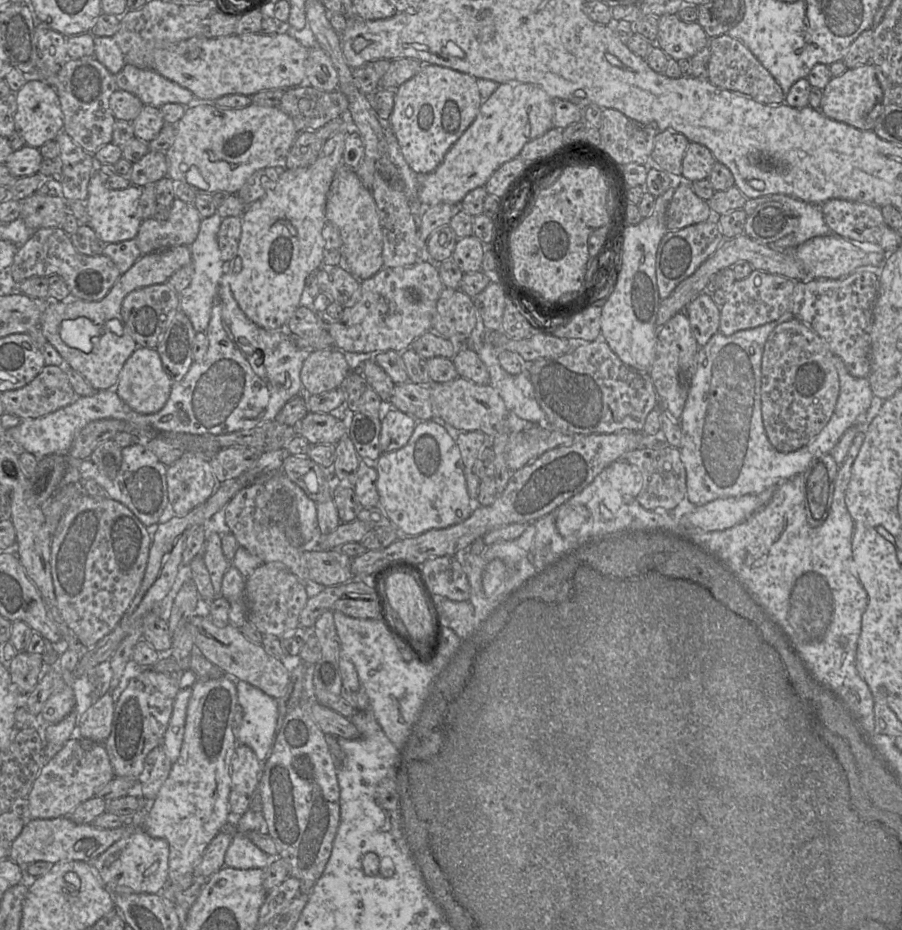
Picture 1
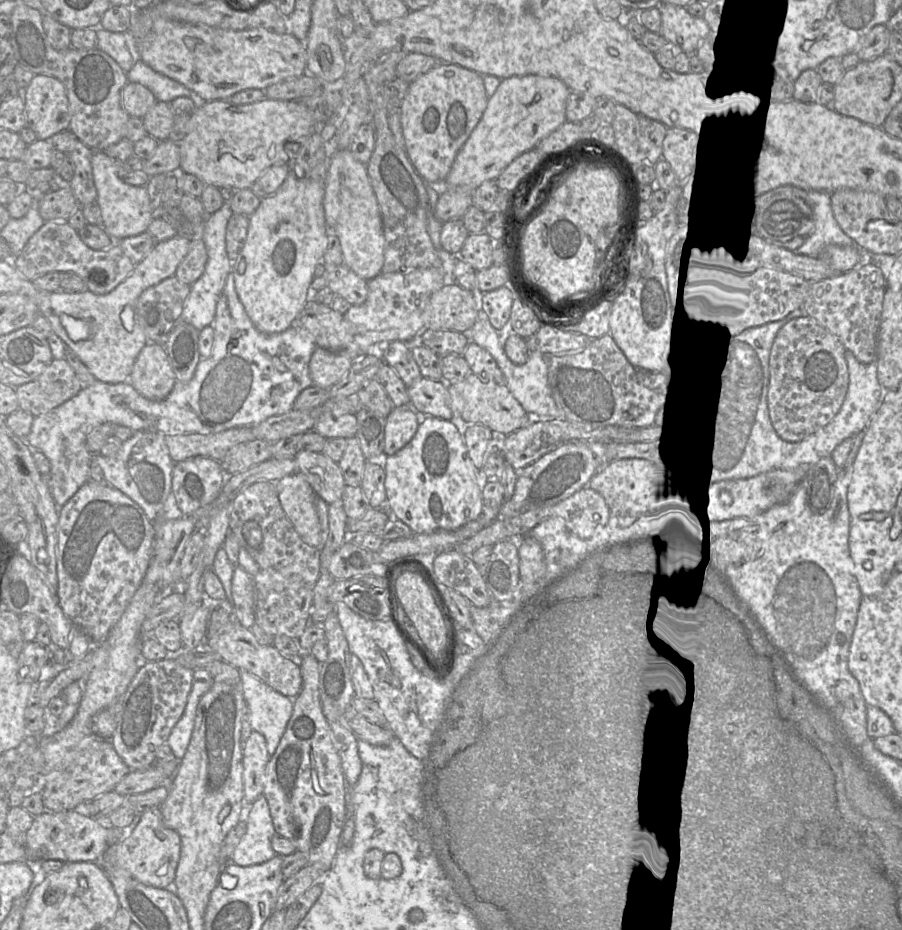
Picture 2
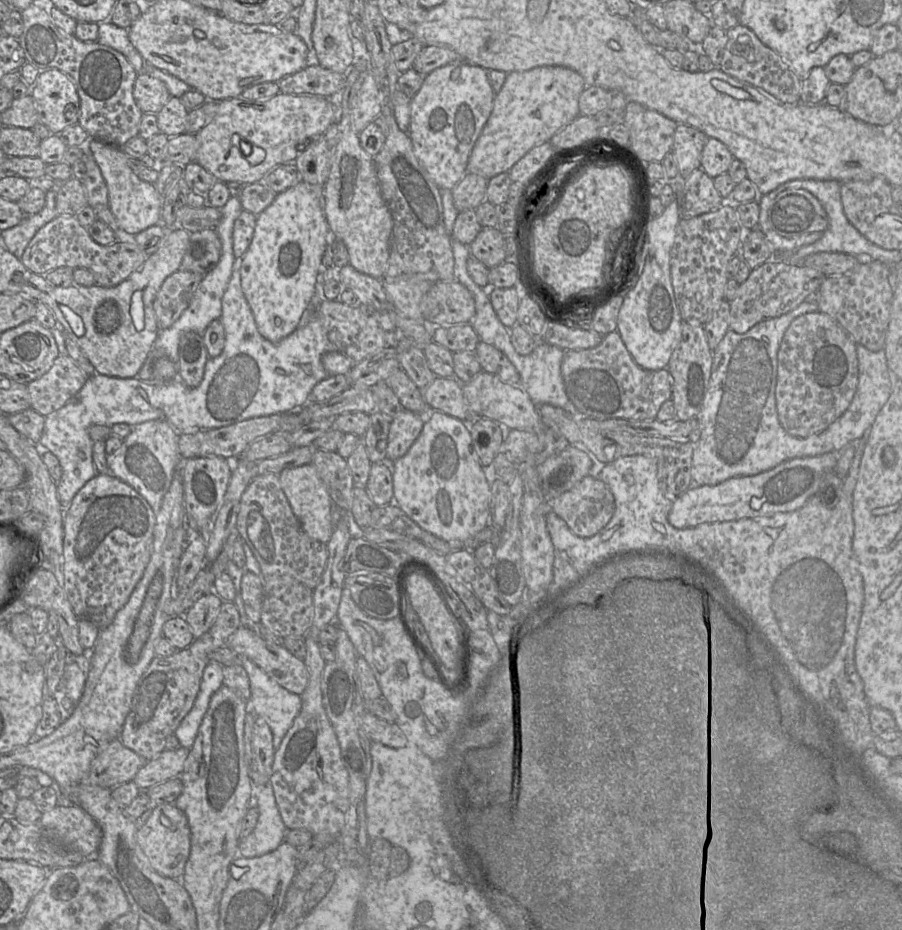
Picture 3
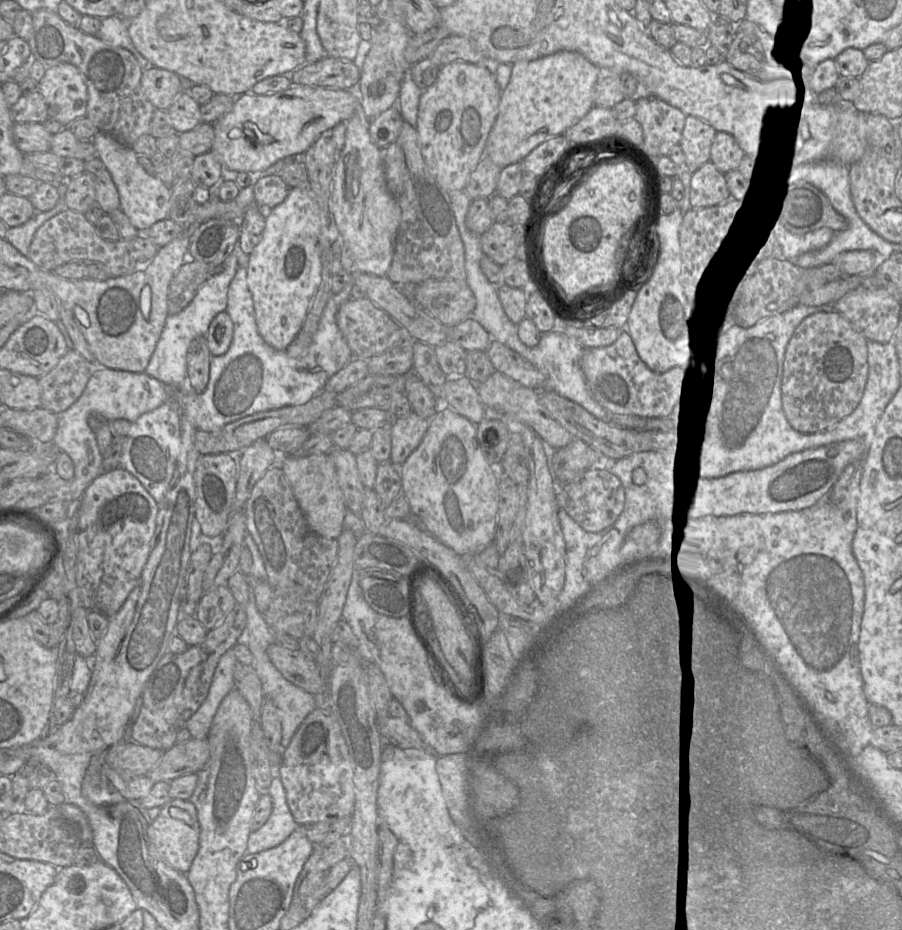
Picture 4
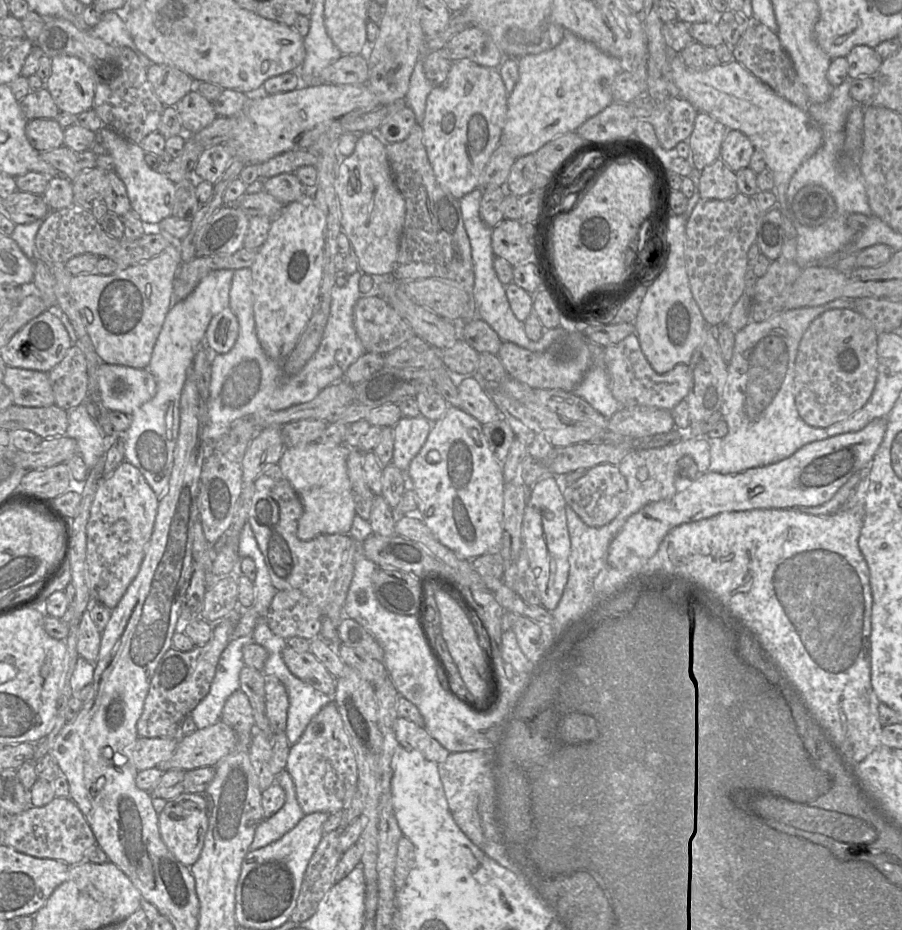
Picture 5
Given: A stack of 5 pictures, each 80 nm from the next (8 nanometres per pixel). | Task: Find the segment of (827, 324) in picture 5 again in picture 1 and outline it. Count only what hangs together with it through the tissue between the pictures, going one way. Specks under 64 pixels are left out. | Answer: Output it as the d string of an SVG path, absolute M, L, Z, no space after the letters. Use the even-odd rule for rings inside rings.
M792 319L785 323L778 325L768 336L768 339L764 346L763 356L762 356L762 364L761 364L761 411L762 411L762 419L764 429L767 435L767 438L771 445L781 453L789 453L796 451L803 446L810 443L819 432L825 427L831 418L836 402L839 396L840 391L840 382L838 372L836 367L832 362L832 357L835 356L828 343L820 337L816 332L814 332L809 326L799 321L798 319Z

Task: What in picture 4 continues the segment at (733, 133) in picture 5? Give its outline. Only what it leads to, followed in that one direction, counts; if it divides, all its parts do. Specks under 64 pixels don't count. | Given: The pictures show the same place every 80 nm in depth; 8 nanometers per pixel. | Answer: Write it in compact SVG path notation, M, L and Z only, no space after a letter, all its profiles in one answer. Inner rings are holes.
M727 132L716 133L711 146L710 162L712 162L719 171L725 173L738 168L745 157L748 157L745 150L731 134Z

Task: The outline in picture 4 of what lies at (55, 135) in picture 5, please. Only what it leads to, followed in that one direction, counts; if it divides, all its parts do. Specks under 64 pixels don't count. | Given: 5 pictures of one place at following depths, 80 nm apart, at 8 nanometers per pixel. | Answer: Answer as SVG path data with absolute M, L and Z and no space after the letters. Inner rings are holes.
M26 122L13 125L13 140L24 154L50 151L52 134L42 123Z

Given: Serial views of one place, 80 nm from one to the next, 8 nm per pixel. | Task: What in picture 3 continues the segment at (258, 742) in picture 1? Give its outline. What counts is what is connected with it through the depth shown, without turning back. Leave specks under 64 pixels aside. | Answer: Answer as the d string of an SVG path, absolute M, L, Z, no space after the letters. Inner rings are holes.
M243 657L242 667L248 674L251 712L266 721L277 750L301 709L301 697L273 681L251 660Z

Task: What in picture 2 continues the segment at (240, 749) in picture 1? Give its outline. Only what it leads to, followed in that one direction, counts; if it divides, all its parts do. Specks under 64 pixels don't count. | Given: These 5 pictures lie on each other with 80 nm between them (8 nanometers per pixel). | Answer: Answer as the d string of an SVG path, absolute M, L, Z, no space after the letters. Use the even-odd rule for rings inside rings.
M252 731L242 746L244 804L262 795L266 765L271 757L262 734Z

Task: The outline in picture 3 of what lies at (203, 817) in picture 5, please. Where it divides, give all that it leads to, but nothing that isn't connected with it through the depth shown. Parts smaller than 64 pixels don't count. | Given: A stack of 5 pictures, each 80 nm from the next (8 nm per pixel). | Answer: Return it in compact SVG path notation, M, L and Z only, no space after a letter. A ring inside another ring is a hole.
M174 803L158 805L148 820L137 829L136 839L153 870L164 877L182 880L190 854L190 828L183 811Z

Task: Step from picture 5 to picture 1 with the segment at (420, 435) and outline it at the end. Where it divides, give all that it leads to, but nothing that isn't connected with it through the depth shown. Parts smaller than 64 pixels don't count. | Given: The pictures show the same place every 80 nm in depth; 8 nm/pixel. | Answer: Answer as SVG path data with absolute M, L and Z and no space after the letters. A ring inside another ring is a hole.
M385 407L381 415L380 448L389 453L404 447L409 441L417 421L393 407Z

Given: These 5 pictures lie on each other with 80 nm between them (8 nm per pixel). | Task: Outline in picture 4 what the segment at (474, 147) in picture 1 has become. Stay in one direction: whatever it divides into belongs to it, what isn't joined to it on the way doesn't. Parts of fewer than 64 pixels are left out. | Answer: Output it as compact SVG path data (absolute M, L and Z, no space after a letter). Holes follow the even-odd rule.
M559 51L531 61L513 64L511 77L501 92L498 114L485 146L485 155L498 166L520 162L534 148L579 122L594 106L594 87L601 69L576 51Z

